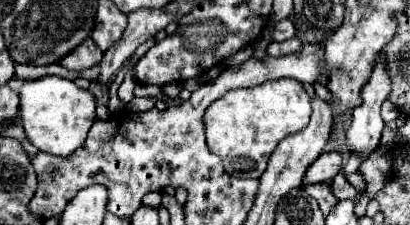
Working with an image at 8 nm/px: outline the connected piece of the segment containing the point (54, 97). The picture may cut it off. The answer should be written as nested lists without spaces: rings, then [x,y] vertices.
[[[46,75],[36,81],[26,81],[20,89],[20,123],[34,147],[40,151],[68,157],[82,147],[96,119],[96,99],[90,91],[80,89],[74,81]]]

